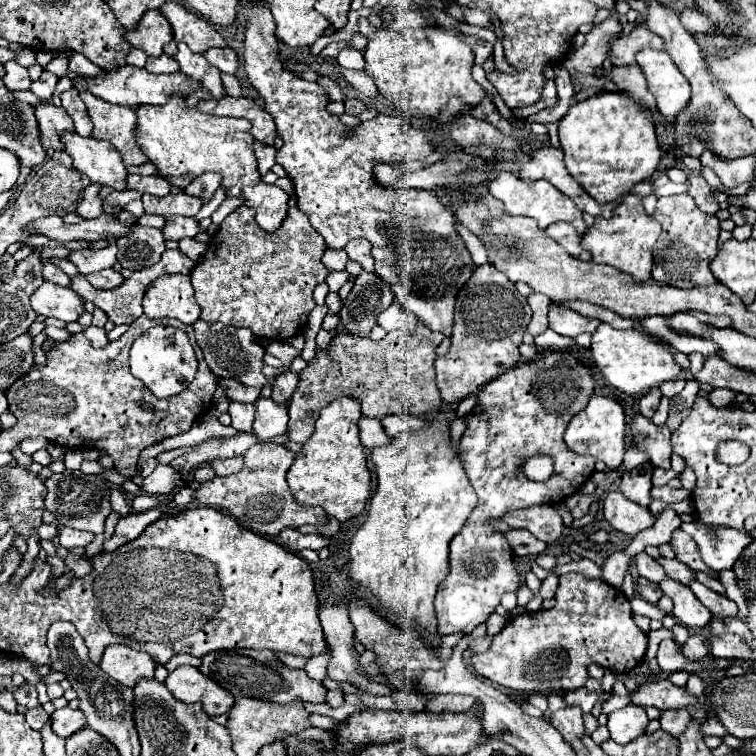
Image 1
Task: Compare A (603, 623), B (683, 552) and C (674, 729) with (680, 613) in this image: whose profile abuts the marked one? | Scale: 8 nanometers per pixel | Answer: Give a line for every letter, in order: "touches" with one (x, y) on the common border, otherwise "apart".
A: apart
B: apart
C: apart

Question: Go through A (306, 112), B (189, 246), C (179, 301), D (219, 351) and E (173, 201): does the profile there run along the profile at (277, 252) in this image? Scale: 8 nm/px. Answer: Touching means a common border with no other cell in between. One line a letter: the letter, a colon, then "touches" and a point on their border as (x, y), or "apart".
A: touches (312, 225)
B: touches (203, 254)
C: touches (194, 296)
D: touches (230, 325)
E: apart

